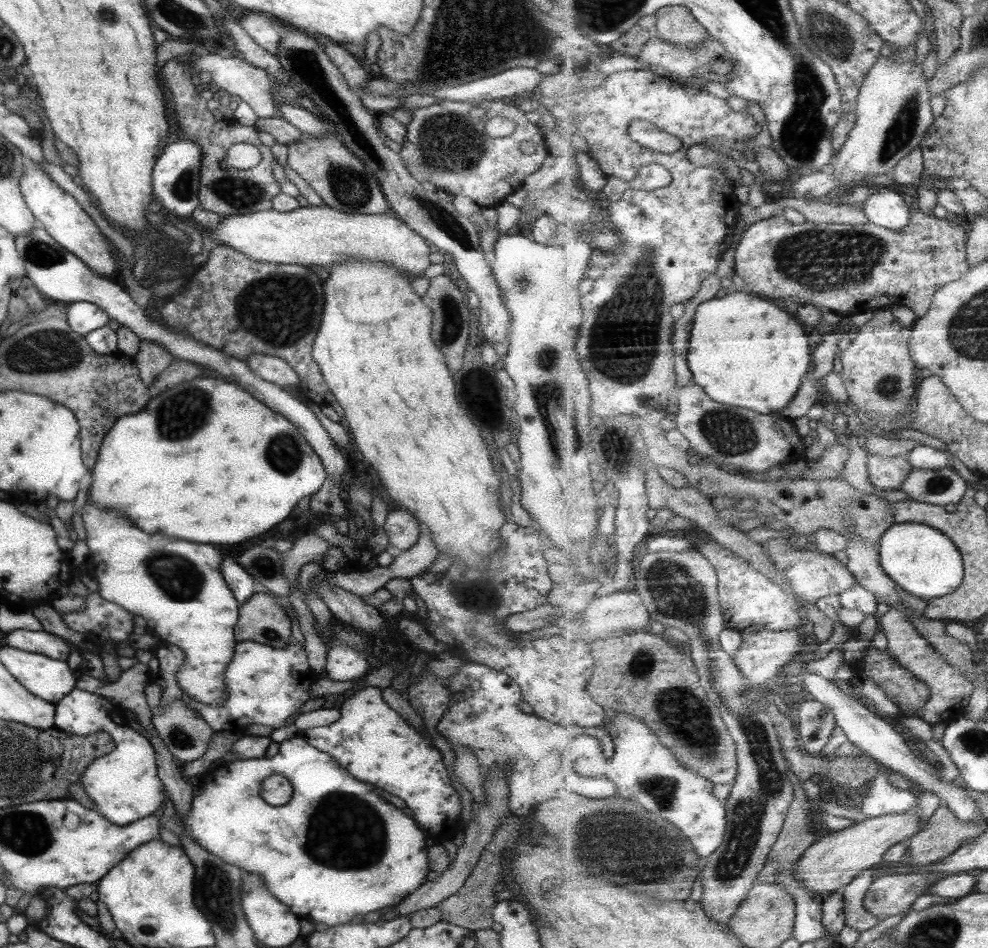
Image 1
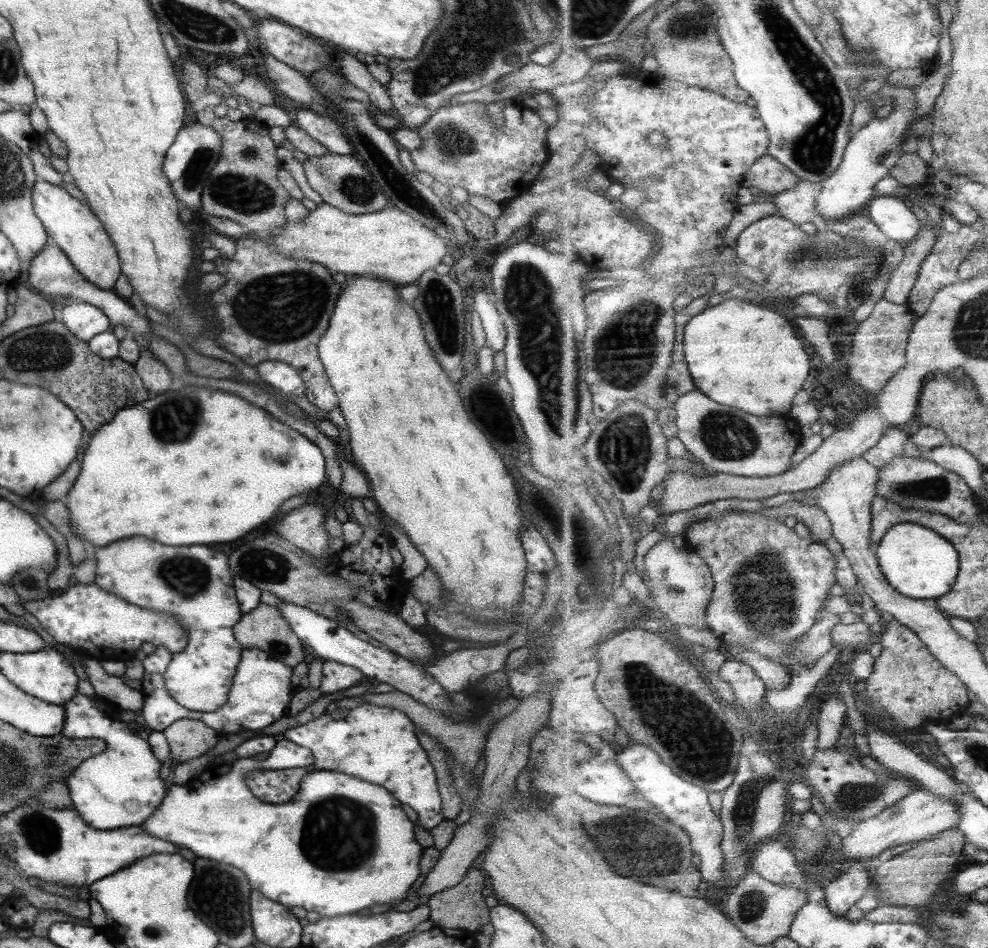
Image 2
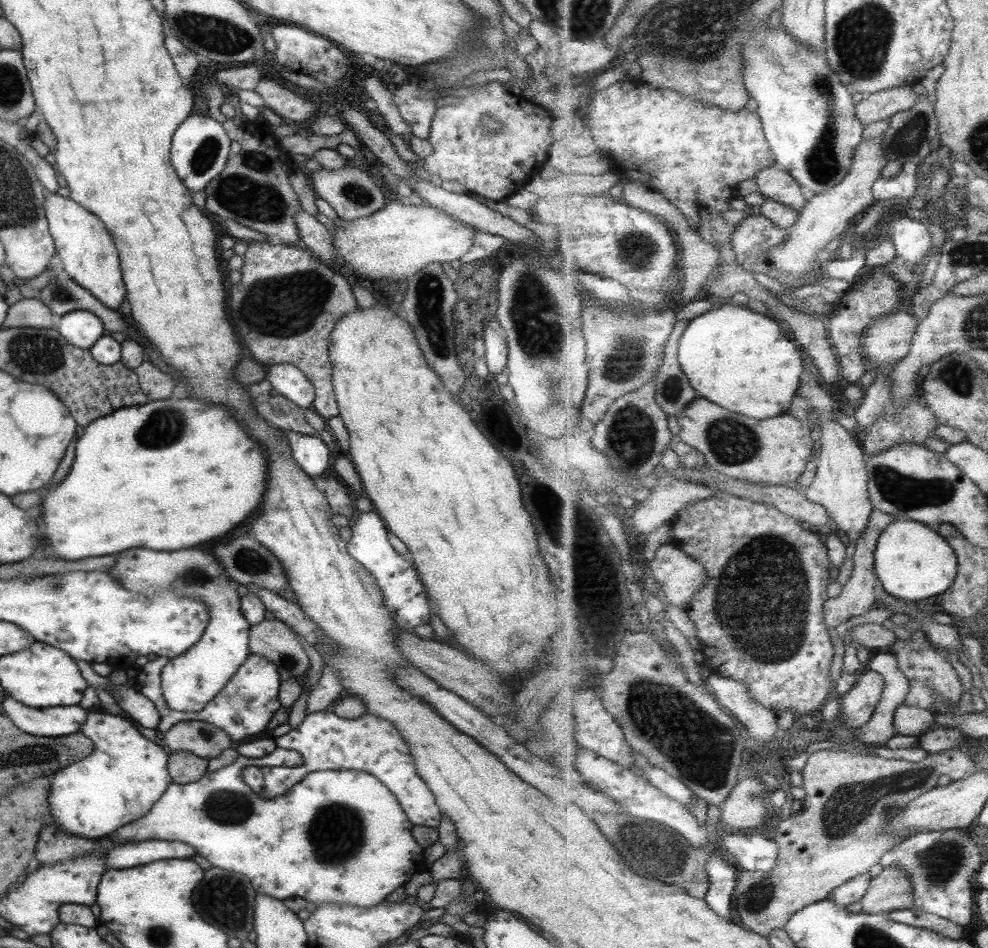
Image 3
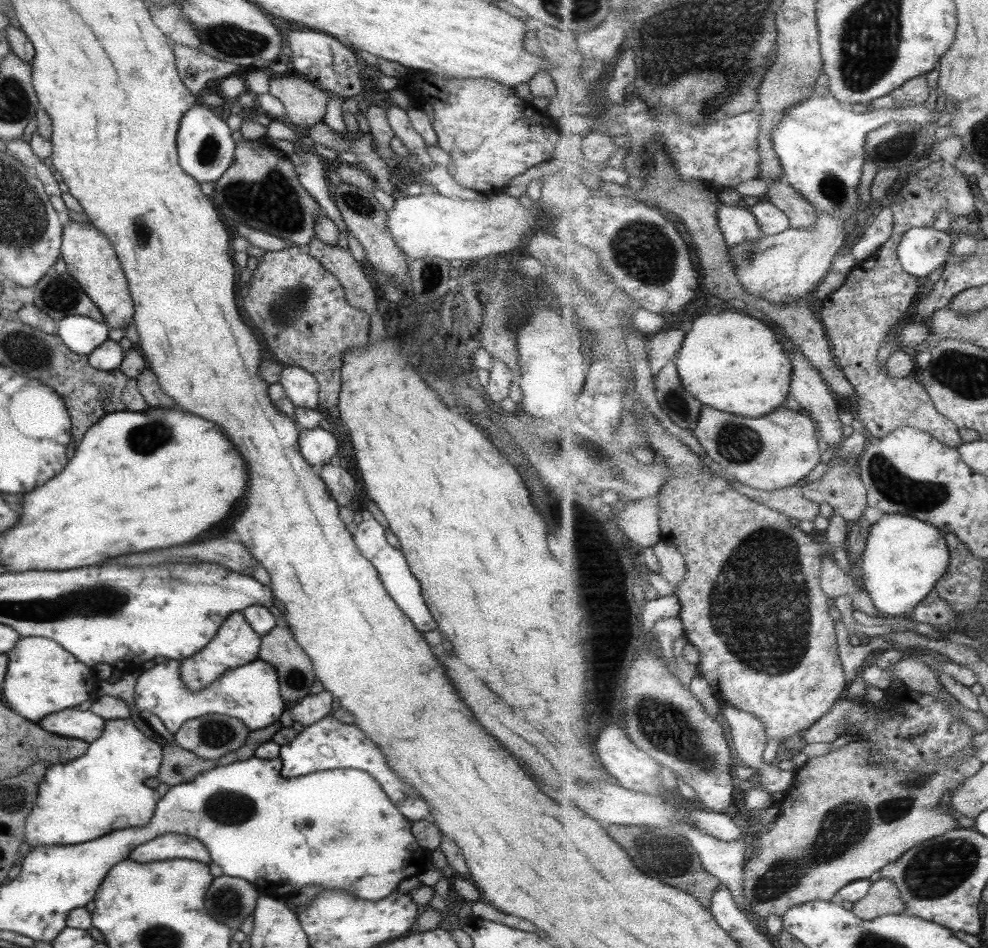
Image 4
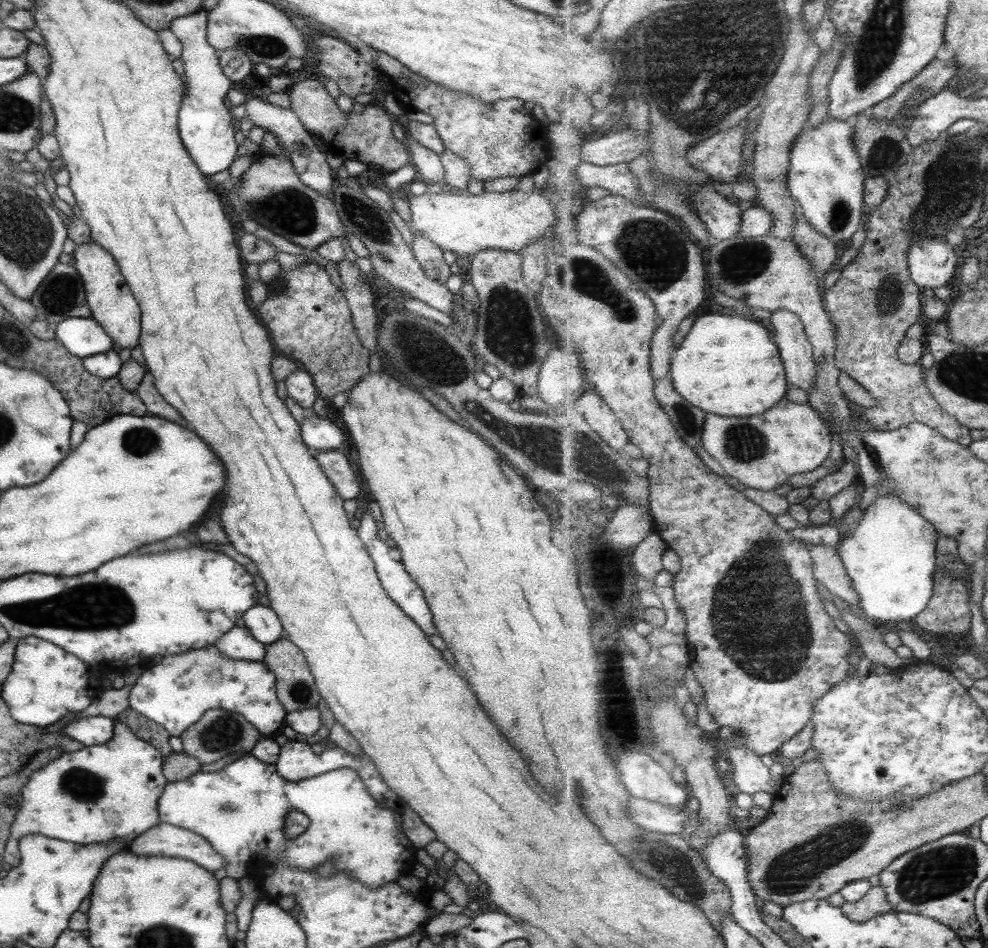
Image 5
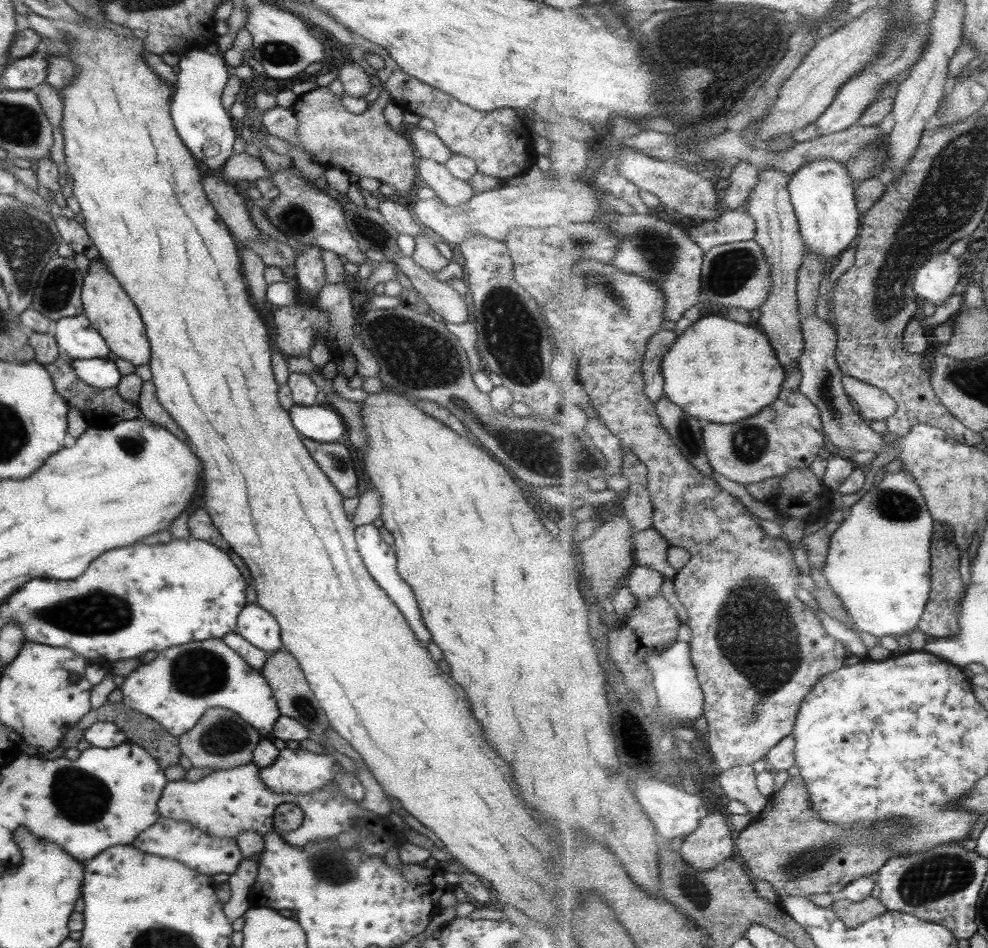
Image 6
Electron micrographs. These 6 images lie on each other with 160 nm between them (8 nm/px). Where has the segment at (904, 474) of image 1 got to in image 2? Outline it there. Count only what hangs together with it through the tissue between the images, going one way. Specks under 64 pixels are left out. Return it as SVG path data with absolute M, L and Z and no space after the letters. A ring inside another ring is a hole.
M899 427L886 430L880 441L870 448L863 456L878 470L883 470L898 456L912 456L913 458L925 456L926 449L917 446L912 437Z

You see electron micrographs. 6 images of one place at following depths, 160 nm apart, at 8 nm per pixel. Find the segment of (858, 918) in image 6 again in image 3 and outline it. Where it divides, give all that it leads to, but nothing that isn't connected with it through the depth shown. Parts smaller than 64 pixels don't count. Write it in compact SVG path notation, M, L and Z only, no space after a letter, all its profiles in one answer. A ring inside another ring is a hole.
M897 865L886 866L873 877L867 894L862 898L864 912L881 914L915 909L914 884L910 874Z

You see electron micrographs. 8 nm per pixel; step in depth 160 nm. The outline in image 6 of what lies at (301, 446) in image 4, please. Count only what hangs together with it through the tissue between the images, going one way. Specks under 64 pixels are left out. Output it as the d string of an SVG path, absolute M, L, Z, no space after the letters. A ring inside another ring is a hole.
M294 404L288 413L293 428L300 436L315 443L340 442L345 434L345 425L341 417L326 404L313 406Z

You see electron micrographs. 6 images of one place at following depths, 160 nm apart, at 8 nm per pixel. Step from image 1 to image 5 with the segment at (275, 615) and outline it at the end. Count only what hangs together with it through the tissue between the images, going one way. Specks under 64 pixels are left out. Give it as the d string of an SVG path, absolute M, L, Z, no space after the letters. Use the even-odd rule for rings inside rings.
M280 638L272 644L265 645L262 663L274 674L276 698L287 713L315 707L321 700L303 654L289 640Z

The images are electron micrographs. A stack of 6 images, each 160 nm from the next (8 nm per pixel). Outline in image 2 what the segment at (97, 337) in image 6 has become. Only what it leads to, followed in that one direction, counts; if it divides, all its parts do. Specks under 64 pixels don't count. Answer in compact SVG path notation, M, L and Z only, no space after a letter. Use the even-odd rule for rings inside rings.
M66 302L61 306L61 322L79 340L87 342L95 333L107 330L109 319L95 306Z

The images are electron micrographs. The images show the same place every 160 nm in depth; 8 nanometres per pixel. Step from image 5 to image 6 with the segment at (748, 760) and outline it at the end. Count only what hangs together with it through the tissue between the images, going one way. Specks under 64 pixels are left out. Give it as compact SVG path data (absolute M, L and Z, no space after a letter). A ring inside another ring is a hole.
M735 766L727 772L718 774L718 781L729 800L743 803L752 816L763 812L769 797L763 796L757 788L757 772L753 766Z

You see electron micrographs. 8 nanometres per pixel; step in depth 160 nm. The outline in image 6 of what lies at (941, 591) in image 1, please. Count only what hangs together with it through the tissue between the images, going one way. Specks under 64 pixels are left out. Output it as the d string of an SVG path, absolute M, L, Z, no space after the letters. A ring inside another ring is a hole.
M904 470L898 471L891 475L876 478L876 482L850 509L850 515L839 525L837 532L832 534L830 539L829 556L827 557L824 576L833 590L839 595L839 598L846 606L849 613L851 624L855 627L856 632L865 632L875 638L884 636L897 637L909 634L920 625L921 617L924 616L925 609L928 606L929 597L932 594L932 537L933 524L935 519L928 509L928 502L925 500L924 493L920 489L920 483L916 481L912 474Z

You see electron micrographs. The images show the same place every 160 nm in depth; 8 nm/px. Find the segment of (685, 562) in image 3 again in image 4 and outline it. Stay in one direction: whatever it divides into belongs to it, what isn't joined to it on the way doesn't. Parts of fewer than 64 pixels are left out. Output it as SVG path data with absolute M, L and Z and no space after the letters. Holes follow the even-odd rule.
M663 540L658 542L652 549L661 565L660 575L675 586L677 594L677 588L680 588L680 584L688 573L684 554L681 554L681 551L674 544Z

